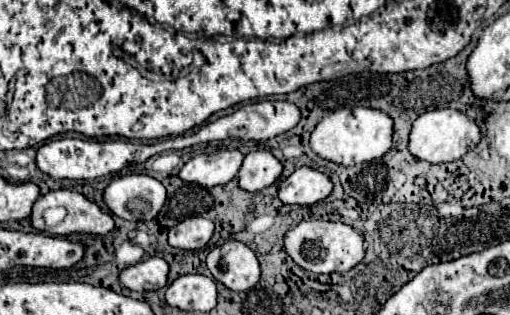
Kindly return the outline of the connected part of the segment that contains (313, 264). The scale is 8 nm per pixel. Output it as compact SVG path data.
M318 220L300 222L284 236L284 246L288 254L294 258L294 262L304 270L316 272L316 274L346 272L354 268L366 256L364 242L366 242L364 234L344 222L318 222Z

